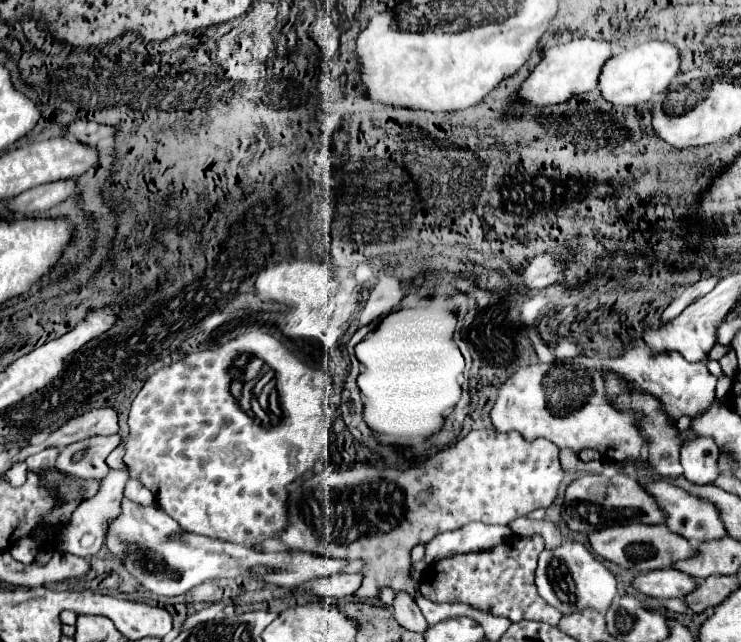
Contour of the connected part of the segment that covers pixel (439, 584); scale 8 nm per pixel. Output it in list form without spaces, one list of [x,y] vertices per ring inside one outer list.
[[[510,536],[508,542],[496,546],[494,550],[444,558],[422,572],[420,592],[432,602],[462,602],[492,616],[510,618],[512,622],[536,620],[556,626],[562,614],[556,608],[550,608],[538,596],[534,586],[534,568],[542,550],[544,548],[540,536]]]

